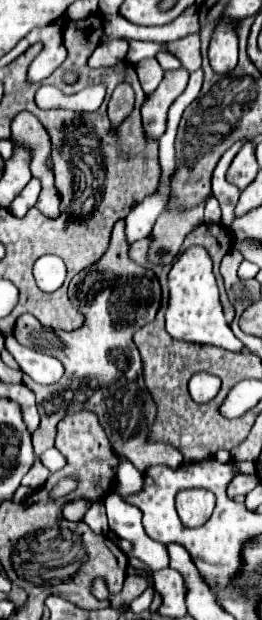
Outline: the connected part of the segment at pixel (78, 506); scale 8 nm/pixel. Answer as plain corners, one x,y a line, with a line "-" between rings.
75,499
66,503
66,506
62,508
62,516
70,522
78,522
82,520
84,512
90,507
90,502
84,499

